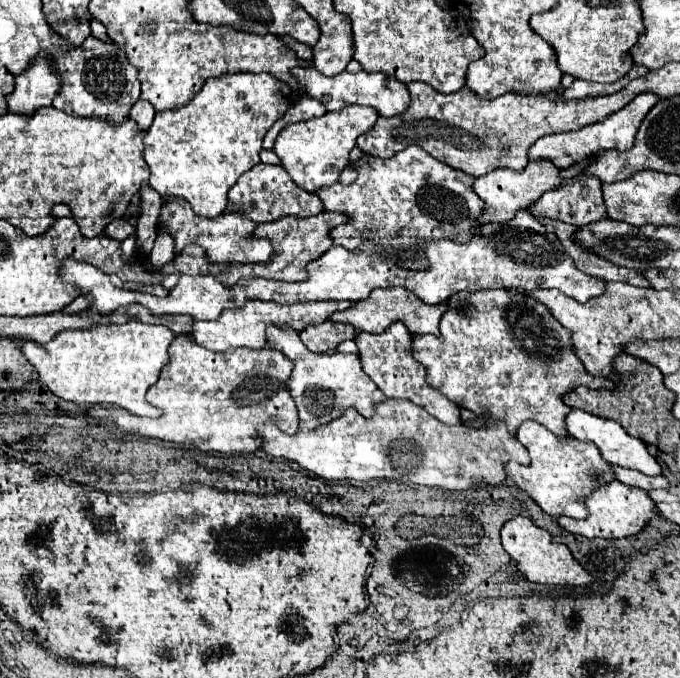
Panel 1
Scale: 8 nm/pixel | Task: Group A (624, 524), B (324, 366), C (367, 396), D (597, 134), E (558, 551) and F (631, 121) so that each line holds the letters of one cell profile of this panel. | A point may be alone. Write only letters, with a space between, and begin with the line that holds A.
A
B C
D F
E

